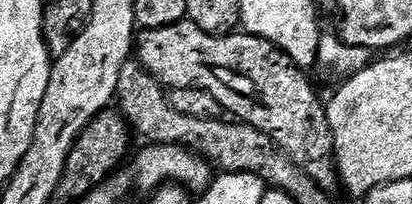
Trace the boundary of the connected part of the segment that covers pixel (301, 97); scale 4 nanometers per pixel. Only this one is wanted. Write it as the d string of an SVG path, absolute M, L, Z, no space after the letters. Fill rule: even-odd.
M184 18L173 25L163 26L159 29L144 29L138 31L135 36L135 60L136 63L140 64L141 67L157 81L158 84L164 86L166 89L194 88L197 92L206 92L219 107L226 108L226 110L230 112L228 115L232 117L234 121L249 124L255 130L267 134L267 138L271 138L271 142L275 142L277 149L287 158L291 158L291 162L295 162L295 166L302 168L317 184L329 186L329 183L331 183L332 180L334 183L335 172L331 167L332 137L329 135L330 117L328 115L325 116L325 108L321 105L321 100L317 97L316 90L309 85L309 80L305 77L308 75L306 75L302 69L296 68L296 66L293 65L274 44L248 34L240 34L241 36L237 35L238 34L222 34L220 36L212 36L203 30L199 30L199 26L195 26L192 20Z

